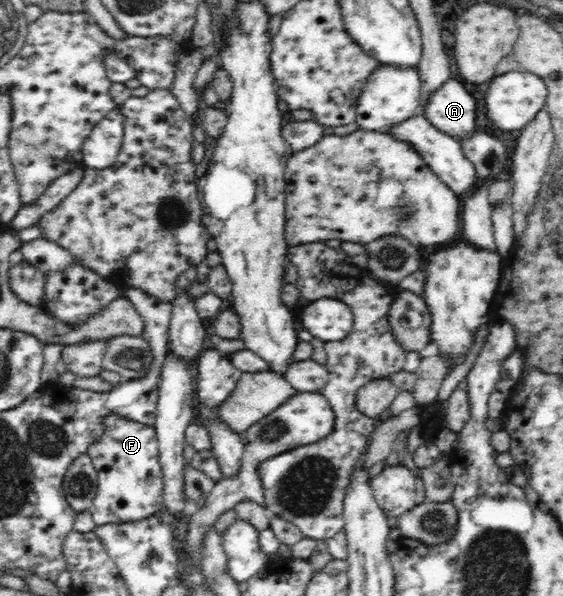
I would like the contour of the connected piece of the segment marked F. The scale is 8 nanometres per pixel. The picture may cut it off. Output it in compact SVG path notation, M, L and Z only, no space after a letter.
M118 414L104 416L104 429L87 449L97 471L97 493L88 512L96 526L141 521L164 508L164 483L155 427L127 420Z

